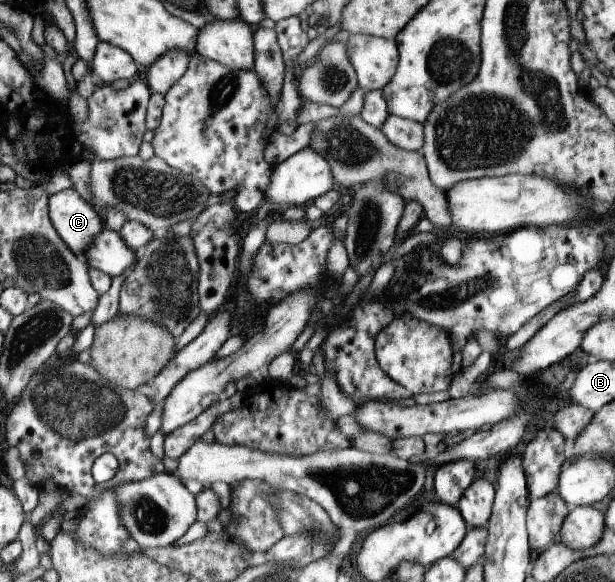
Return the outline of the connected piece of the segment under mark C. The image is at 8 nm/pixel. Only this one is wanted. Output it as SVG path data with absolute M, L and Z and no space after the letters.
M73 187L48 197L48 214L63 243L82 259L93 245L93 239L106 230L103 214Z

